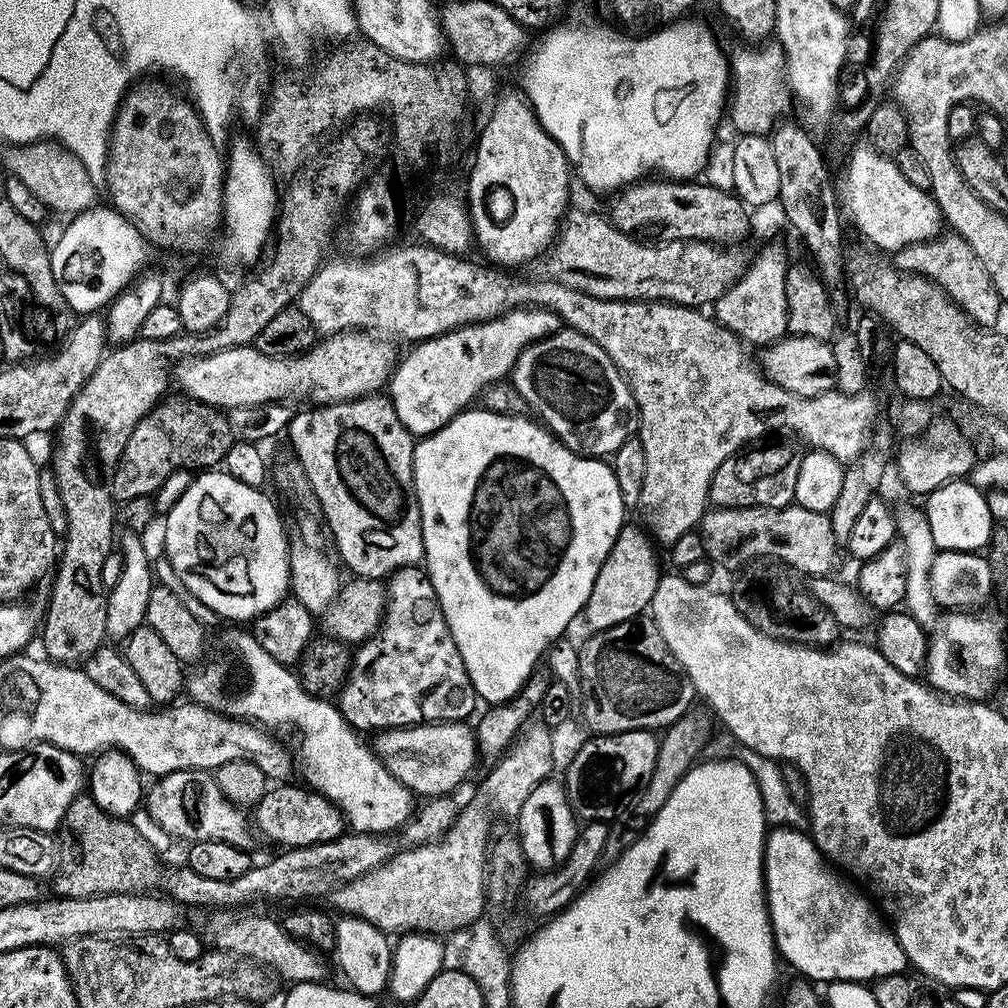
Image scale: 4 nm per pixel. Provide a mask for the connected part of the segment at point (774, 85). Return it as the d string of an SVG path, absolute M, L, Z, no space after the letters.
M764 42L759 46L744 46L730 56L730 116L732 112L732 124L737 128L737 133L745 136L768 136L776 127L780 116L788 108L790 93L788 84L784 81L784 51L779 43Z

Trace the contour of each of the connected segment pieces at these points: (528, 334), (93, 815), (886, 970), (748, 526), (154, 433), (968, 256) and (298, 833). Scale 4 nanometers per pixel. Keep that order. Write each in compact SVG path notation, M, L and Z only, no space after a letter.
M514 308L503 316L496 316L481 324L467 324L464 328L456 328L432 340L421 340L413 343L408 353L399 357L390 381L390 399L398 418L402 418L402 426L412 433L413 437L423 438L442 430L459 412L465 411L468 404L477 399L484 389L492 384L499 384L511 377L512 368L518 362L524 348L529 348L535 340L544 340L561 331L562 325L558 314L545 308Z
M80 794L72 801L70 807L66 810L64 815L64 823L58 832L58 867L55 869L54 875L51 877L52 888L57 897L66 900L89 900L91 896L131 896L133 894L148 894L153 891L152 888L161 883L162 872L160 874L160 860L157 849L150 846L150 842L146 842L146 838L142 838L142 834L138 834L138 830L134 825L124 818L117 818L114 816L107 816L107 814L95 804L91 795Z
M773 827L767 833L764 899L768 901L776 951L783 963L785 960L793 964L801 977L812 982L875 982L885 980L887 976L899 977L900 971L909 967L909 962L896 941L896 933L885 923L867 895L857 891L843 875L835 874L840 875L820 853L807 831Z
M795 502L787 508L713 507L701 518L698 531L704 538L707 559L717 565L729 564L739 569L765 558L775 558L781 565L797 573L804 572L805 577L826 576L837 571L838 541L831 528L829 513L806 510Z
M191 398L168 400L156 405L151 412L145 414L142 422L134 426L134 434L126 442L126 450L122 450L118 466L112 479L112 499L116 502L152 496L170 478L170 474L185 470L212 470L225 463L225 456L234 441L234 428L228 425L223 411L201 404Z
M941 234L933 236L931 240L900 248L894 253L894 266L899 272L925 276L935 282L981 328L995 329L999 325L996 323L1000 320L1002 301L996 289L997 281L986 274L986 266L978 262L978 254L970 250L970 246L961 236Z
M292 784L269 787L265 795L254 805L257 828L255 831L260 831L266 839L273 840L276 844L284 844L280 846L285 849L305 848L345 835L346 821L339 808L319 792L313 792L304 786L299 787L295 788Z

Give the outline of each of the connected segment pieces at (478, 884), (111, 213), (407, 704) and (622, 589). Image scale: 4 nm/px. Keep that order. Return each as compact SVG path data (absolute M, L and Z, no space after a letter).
M532 722L527 725L526 730L519 733L518 739L508 748L506 754L500 756L495 763L488 768L488 777L480 784L481 796L476 796L468 805L461 807L456 816L456 820L452 824L452 828L448 832L444 833L438 840L431 843L420 844L416 847L405 847L399 851L396 856L390 857L384 864L380 864L376 868L371 868L366 874L362 874L358 878L349 880L332 889L330 893L330 899L334 907L340 911L340 914L344 916L357 916L359 920L365 920L370 922L379 928L381 932L385 934L403 934L403 933L429 933L429 934L449 934L453 932L459 932L461 930L471 929L472 925L476 921L480 920L486 912L485 901L485 875L488 867L488 853L489 847L494 840L494 833L492 834L492 818L493 816L509 816L509 818L515 818L519 816L522 810L522 802L526 802L526 798L530 798L531 792L541 784L542 781L549 779L553 775L552 772L552 736L553 733L549 729L545 728L543 724L539 722Z
M111 206L94 207L80 216L71 217L67 224L68 229L61 234L56 248L54 244L50 252L56 270L56 281L66 302L72 307L73 313L99 313L101 310L107 309L108 305L141 275L140 267L148 260L149 241L127 216L117 212Z
M420 566L400 568L392 573L386 580L386 603L384 606L384 623L380 625L380 631L371 640L359 645L355 649L352 658L352 668L348 672L348 681L338 693L338 707L349 728L356 729L357 733L372 732L379 733L385 728L410 728L413 724L435 724L437 722L464 722L468 715L478 705L478 697L470 678L466 674L466 666L462 662L462 654L458 654L458 646L450 634L450 626L442 614L442 606L438 602L438 594L434 590L431 580L428 579L425 569Z
M630 522L620 528L610 554L595 578L590 598L587 599L587 606L582 613L589 631L609 629L610 626L636 619L651 607L654 592L662 575L656 551L658 550L655 543L643 527L636 527Z

